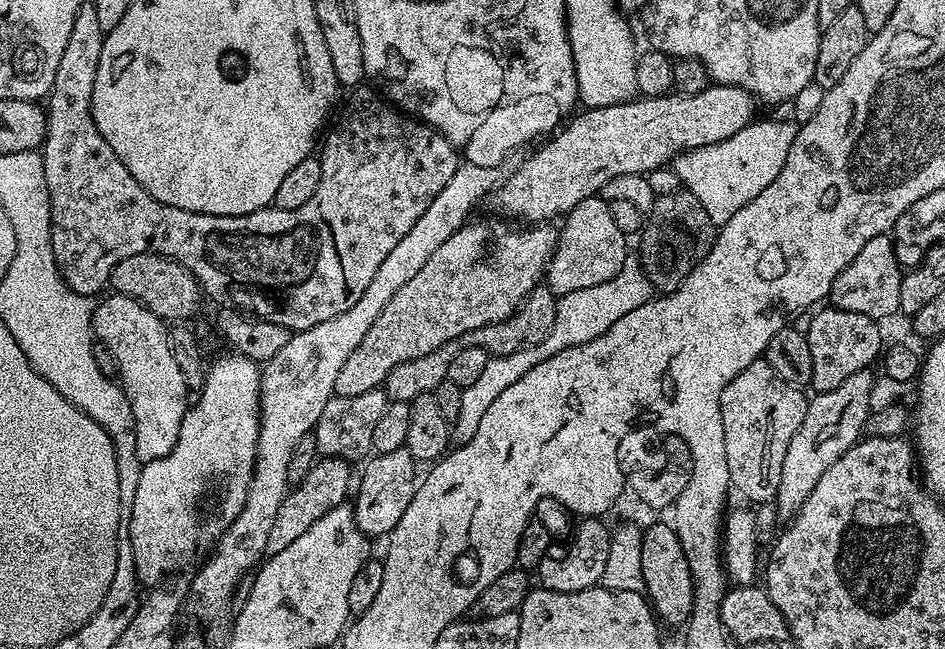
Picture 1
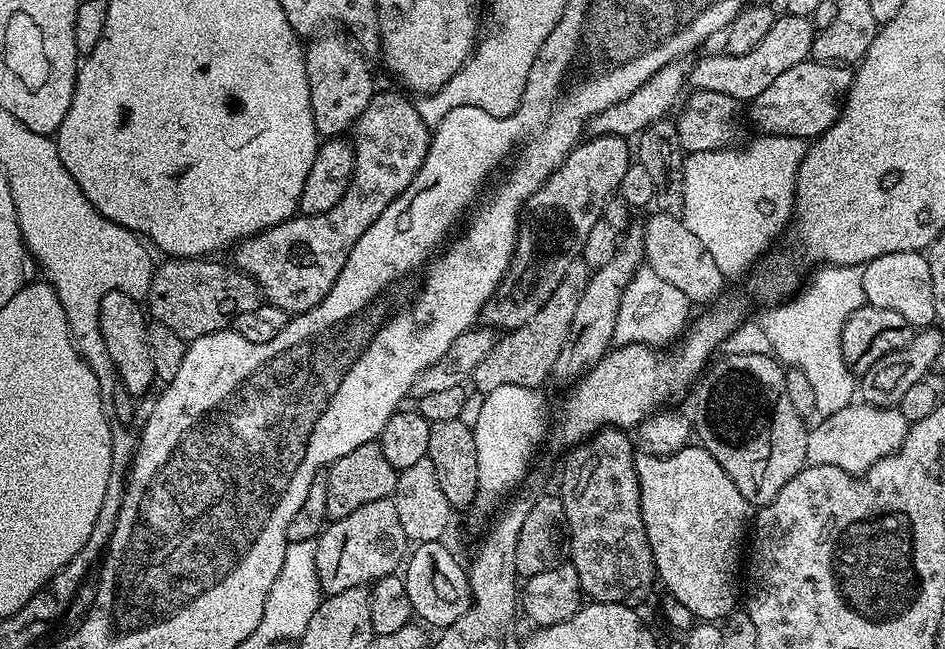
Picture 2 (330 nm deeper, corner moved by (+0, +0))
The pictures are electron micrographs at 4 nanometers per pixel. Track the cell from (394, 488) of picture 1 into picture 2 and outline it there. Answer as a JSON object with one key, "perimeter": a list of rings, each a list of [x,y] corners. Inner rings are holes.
{"perimeter":[[[395,499],[366,502],[366,506],[358,506],[354,514],[346,514],[346,518],[331,521],[316,540],[316,569],[321,589],[327,595],[333,596],[342,594],[342,590],[350,590],[359,584],[368,586],[383,576],[393,575],[405,563],[409,548],[409,538],[402,530],[402,522],[398,522]]]}

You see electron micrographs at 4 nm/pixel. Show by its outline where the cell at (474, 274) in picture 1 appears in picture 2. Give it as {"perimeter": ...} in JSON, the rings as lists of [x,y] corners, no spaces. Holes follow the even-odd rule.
{"perimeter":[[[596,134],[591,138],[593,140],[585,139],[577,144],[562,166],[558,166],[558,170],[548,176],[548,181],[525,200],[522,223],[516,234],[516,250],[512,253],[507,277],[500,281],[495,297],[484,303],[482,320],[485,325],[496,330],[511,330],[530,322],[530,318],[542,310],[546,298],[558,290],[558,282],[562,282],[562,274],[566,274],[570,262],[581,259],[590,230],[603,217],[606,202],[619,189],[622,174],[626,174],[630,163],[629,141],[625,137]]]}

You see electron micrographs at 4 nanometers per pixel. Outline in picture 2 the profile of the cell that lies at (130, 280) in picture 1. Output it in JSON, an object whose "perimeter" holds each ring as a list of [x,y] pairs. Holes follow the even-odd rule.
{"perimeter":[[[168,258],[155,269],[153,281],[146,297],[146,312],[155,323],[170,326],[178,338],[191,342],[206,334],[223,332],[235,321],[236,314],[246,314],[262,302],[262,293],[252,276],[247,276],[235,266],[227,268],[219,264],[216,258]]]}

